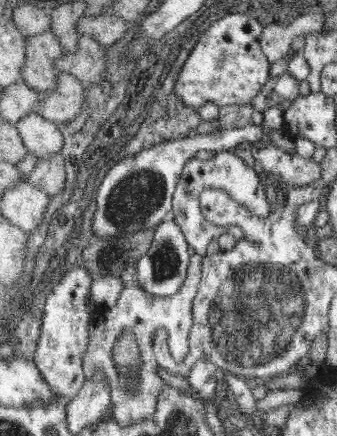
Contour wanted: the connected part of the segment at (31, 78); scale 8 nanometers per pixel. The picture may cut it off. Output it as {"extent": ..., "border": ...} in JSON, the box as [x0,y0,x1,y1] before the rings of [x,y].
{"extent":[21,31,66,92],"border":[[[45,31],[25,38],[25,62],[21,69],[21,79],[32,89],[49,92],[57,86],[55,59],[66,51],[59,39]]]}

